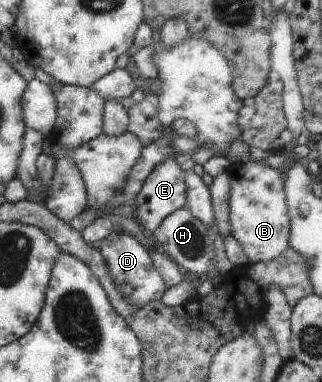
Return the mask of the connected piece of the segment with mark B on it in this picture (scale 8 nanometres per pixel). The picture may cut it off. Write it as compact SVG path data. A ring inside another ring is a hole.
M261 158L247 162L231 161L226 169L227 180L229 181L230 197L230 219L231 236L238 241L250 263L269 262L277 257L289 247L290 218L285 189L283 188L284 174L268 166Z

